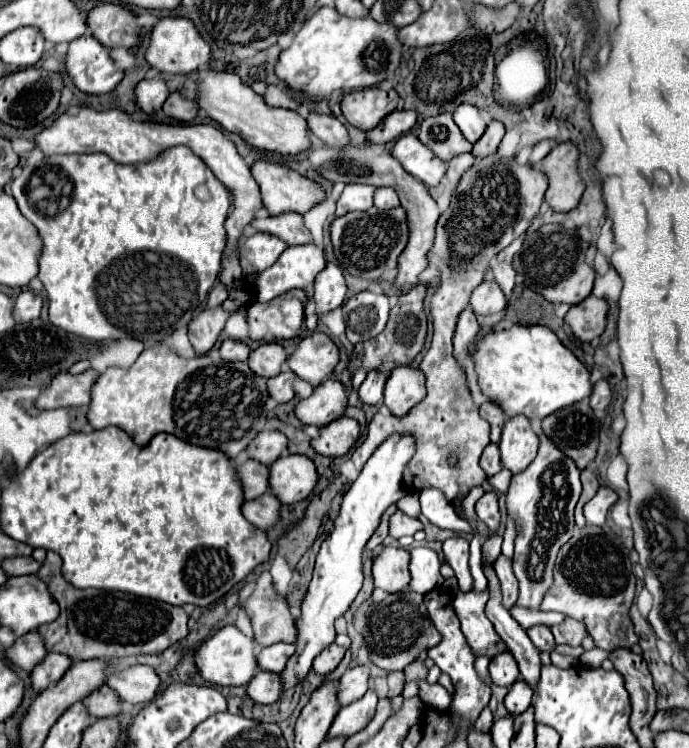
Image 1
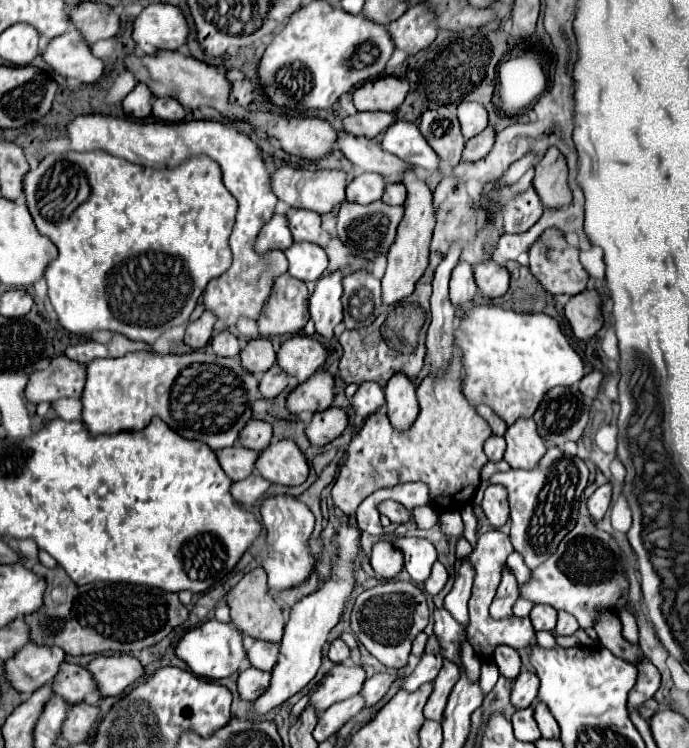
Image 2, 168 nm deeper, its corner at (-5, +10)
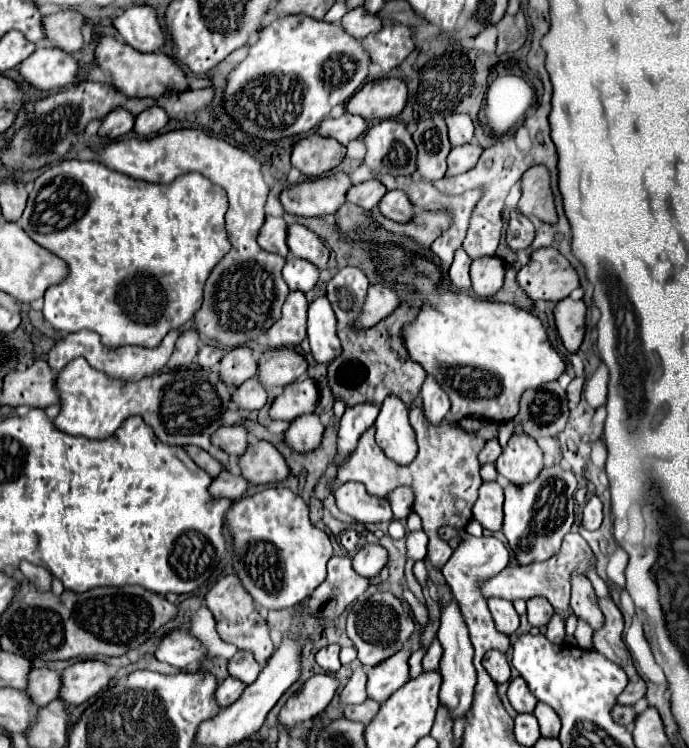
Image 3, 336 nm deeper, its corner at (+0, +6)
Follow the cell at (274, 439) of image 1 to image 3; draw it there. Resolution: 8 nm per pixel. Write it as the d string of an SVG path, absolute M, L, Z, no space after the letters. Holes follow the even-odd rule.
M221 426L211 436L211 444L225 450L229 456L241 456L247 446L247 430L243 426Z

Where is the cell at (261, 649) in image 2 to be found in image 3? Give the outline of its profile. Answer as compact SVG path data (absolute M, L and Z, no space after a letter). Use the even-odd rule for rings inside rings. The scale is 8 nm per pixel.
M237 652L229 664L227 664L227 670L233 678L241 680L243 684L251 684L253 680L257 680L259 672L261 672L261 666L253 660L253 654L251 652Z

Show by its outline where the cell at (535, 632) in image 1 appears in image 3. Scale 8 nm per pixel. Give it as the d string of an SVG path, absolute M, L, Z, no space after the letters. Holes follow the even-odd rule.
M535 596L527 600L527 616L531 626L545 626L549 622L549 616L553 616L553 606L549 604L547 598Z

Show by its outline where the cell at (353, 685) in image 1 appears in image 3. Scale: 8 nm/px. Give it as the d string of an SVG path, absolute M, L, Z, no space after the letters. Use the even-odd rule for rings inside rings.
M317 674L311 676L297 696L289 696L285 706L279 712L279 726L291 728L295 724L313 720L317 714L321 714L327 704L333 700L335 690L339 686L339 680L331 674Z

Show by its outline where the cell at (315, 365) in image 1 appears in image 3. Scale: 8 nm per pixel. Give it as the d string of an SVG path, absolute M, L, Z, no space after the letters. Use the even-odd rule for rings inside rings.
M277 348L261 354L257 380L263 384L263 388L287 386L305 372L307 362L299 352L295 352L293 348Z

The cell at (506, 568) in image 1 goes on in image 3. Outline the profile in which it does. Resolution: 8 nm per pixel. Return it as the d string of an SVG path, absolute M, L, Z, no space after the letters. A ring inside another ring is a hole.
M489 600L489 610L493 614L495 628L501 634L511 636L519 628L519 614L515 612L511 602L507 602L507 600Z

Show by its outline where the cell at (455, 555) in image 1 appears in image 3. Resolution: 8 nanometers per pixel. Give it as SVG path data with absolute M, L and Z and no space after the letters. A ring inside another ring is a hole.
M457 602L449 604L449 608L445 608L445 612L441 612L441 628L437 632L437 638L441 640L443 646L443 658L441 658L441 676L443 676L443 684L439 690L439 702L441 706L445 706L449 710L451 720L457 720L461 716L465 716L471 708L473 702L473 688L475 688L475 668L473 668L473 646L471 640L467 636L467 628L463 622L463 616L457 608Z

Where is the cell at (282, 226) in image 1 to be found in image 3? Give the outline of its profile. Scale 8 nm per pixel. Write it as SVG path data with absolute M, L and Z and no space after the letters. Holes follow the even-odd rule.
M301 224L289 226L287 244L289 244L289 250L293 252L293 256L303 258L303 260L309 260L309 262L315 264L319 270L327 268L329 250L327 250L325 244L317 238L317 234L313 234L309 228L305 228L305 226L301 226Z

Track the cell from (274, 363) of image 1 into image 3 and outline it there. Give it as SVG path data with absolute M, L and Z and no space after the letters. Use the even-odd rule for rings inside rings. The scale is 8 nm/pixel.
M247 346L233 348L221 358L219 376L229 390L241 386L245 380L253 378L255 374L257 374L257 360L253 358L253 354Z

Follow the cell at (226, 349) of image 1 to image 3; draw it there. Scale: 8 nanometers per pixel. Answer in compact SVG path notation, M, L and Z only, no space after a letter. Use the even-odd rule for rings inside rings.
M201 346L199 354L197 354L197 360L199 360L201 368L211 368L211 366L219 364L221 356L223 356L223 348L219 348L219 346Z

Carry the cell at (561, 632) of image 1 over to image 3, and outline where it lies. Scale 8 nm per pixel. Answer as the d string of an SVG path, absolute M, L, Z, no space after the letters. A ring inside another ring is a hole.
M555 612L547 624L547 632L545 632L545 638L553 644L561 644L563 638L565 638L565 620L559 612Z

